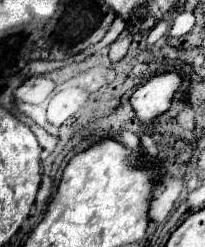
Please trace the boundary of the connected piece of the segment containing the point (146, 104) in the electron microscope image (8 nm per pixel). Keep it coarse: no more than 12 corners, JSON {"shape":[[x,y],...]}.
{"shape":[[178,73],[140,85],[130,103],[144,125],[170,107]]}

